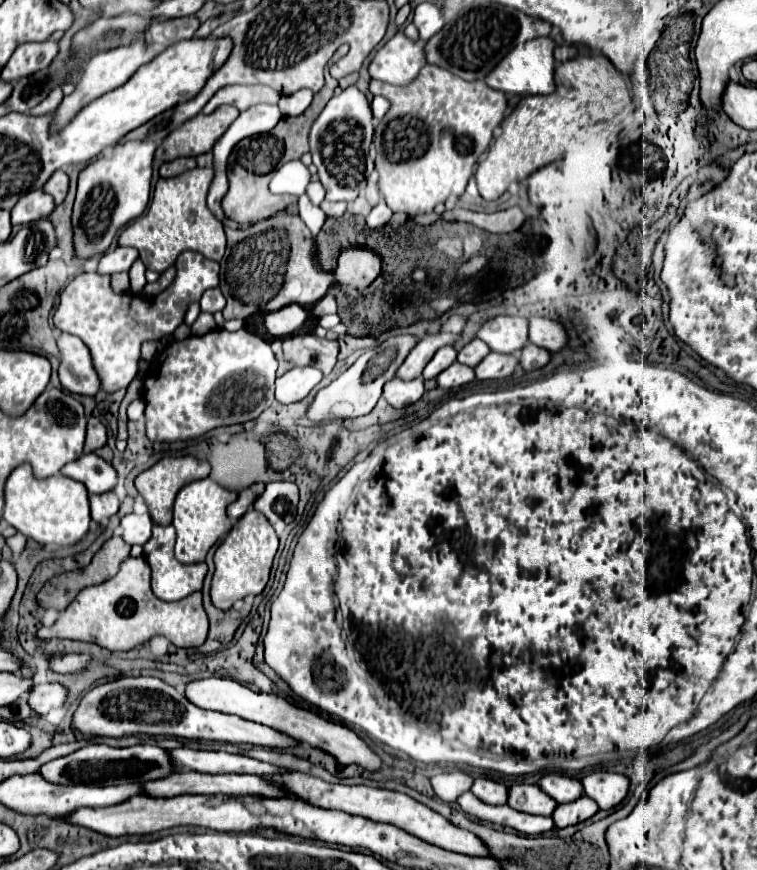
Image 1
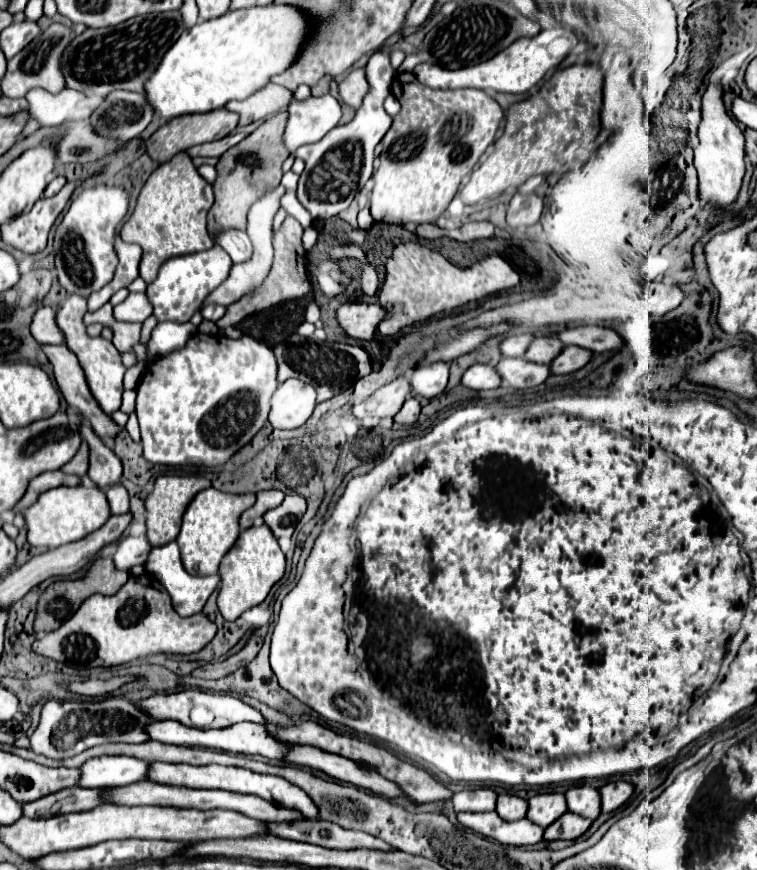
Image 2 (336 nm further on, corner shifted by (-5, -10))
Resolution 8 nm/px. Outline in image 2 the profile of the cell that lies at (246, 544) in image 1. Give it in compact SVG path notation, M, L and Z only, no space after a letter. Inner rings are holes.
M266 524L252 526L240 532L236 544L228 550L228 554L222 558L220 564L220 578L222 578L222 588L218 594L220 614L226 620L236 620L248 608L254 608L260 602L264 602L270 588L284 576L284 568L286 568L284 552L280 550L278 540L274 538L272 530Z

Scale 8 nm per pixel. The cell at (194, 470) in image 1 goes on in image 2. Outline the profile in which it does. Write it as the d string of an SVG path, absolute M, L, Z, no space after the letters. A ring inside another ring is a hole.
M158 476L156 478L154 490L146 498L146 528L148 528L148 540L152 546L164 546L176 540L186 506L200 490L208 486L210 486L210 480L206 480L204 476Z

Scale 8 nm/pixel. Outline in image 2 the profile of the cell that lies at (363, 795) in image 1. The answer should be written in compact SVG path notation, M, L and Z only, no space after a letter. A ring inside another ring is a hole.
M154 762L152 770L148 774L150 780L156 780L160 784L172 784L172 786L188 786L188 788L216 788L216 790L228 790L238 794L254 794L260 796L272 804L280 804L282 808L296 808L306 820L320 818L316 804L312 798L300 790L298 786L290 784L288 780L280 776L270 774L258 774L244 768L232 768L232 766L190 766L190 764L168 764L168 762Z

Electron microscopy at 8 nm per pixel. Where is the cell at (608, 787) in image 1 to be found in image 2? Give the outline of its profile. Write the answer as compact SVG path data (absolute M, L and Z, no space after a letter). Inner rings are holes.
M610 782L600 788L600 798L602 798L602 812L614 812L618 810L630 796L632 796L634 786L630 782Z

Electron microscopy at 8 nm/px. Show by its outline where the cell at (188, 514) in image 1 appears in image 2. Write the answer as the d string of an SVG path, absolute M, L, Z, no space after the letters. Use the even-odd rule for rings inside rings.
M206 488L190 502L182 520L182 530L176 538L182 552L182 564L190 574L208 576L218 572L222 556L232 548L232 544L238 538L238 518L244 510L248 510L254 504L254 500L254 494L236 496L220 492L216 488Z

